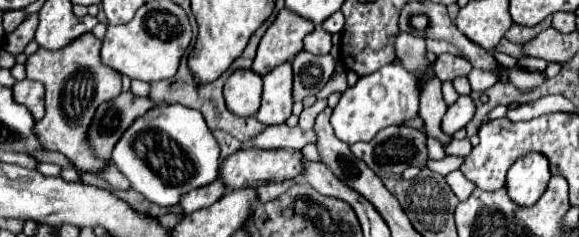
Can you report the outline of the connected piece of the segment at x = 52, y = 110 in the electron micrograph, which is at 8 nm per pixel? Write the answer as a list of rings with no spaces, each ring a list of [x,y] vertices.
[[[86,33],[66,49],[38,49],[26,61],[28,79],[40,81],[46,87],[46,115],[34,125],[34,133],[38,133],[42,149],[66,155],[78,173],[100,173],[108,165],[108,161],[94,157],[94,149],[86,145],[86,129],[90,129],[98,105],[122,93],[122,77],[100,61],[100,43],[92,33]]]

